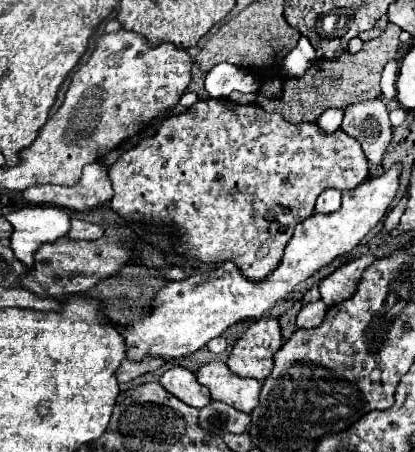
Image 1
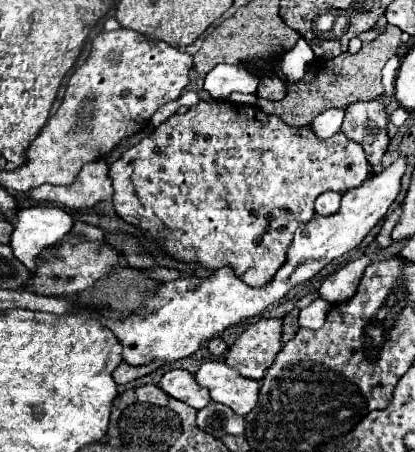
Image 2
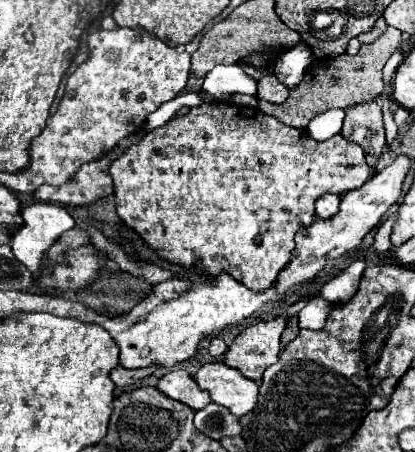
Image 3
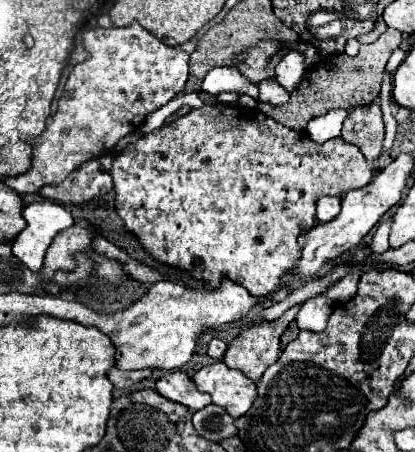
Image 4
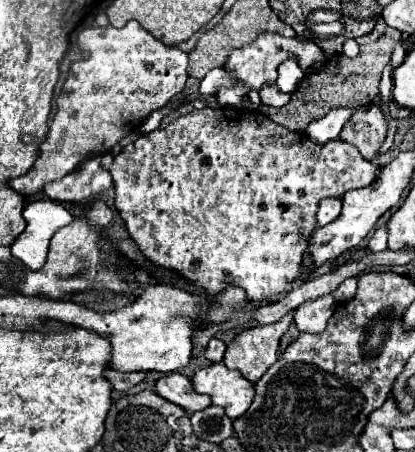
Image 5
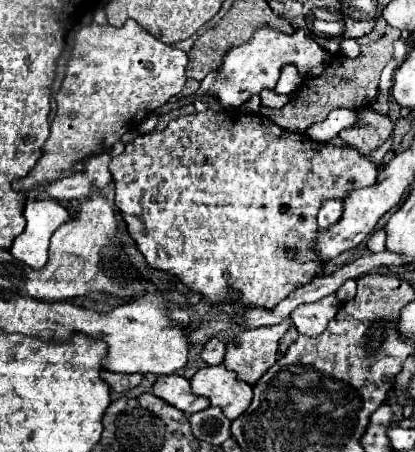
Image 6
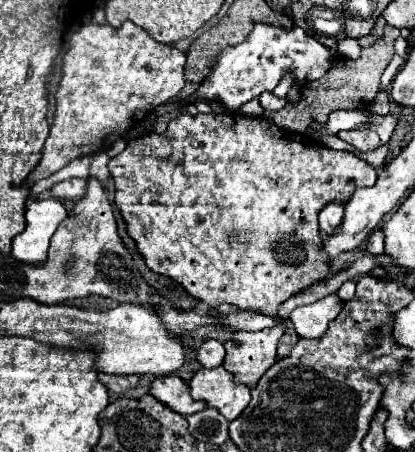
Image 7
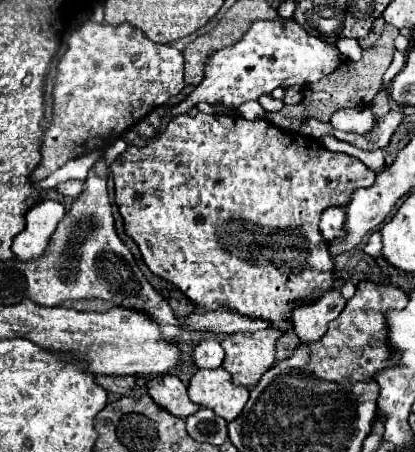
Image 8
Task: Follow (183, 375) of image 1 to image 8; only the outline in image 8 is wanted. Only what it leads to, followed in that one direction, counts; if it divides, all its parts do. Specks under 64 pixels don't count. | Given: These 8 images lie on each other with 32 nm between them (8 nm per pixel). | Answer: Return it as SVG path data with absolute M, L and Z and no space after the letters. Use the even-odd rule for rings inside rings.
M174 374L156 376L148 382L148 394L156 400L158 406L166 408L170 414L186 418L192 412L200 410L200 404L194 404L188 398L188 388L182 384L182 380Z

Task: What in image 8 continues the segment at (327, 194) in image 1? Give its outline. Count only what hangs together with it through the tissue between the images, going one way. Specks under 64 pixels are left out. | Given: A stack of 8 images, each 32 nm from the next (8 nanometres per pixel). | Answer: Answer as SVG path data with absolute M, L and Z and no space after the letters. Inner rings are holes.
M332 206L322 212L320 232L326 240L334 240L344 234L344 206Z

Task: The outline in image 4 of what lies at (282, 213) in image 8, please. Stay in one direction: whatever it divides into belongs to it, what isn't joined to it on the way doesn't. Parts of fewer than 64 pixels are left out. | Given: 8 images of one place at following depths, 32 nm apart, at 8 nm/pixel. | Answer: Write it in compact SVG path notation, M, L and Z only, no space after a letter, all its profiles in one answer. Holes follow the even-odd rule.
M204 104L202 108L192 108L186 116L172 120L172 124L162 126L160 130L154 130L154 132L142 136L136 144L128 146L120 156L114 158L110 174L114 178L118 216L124 220L126 228L138 236L140 244L154 258L158 258L164 264L188 270L194 278L202 278L210 286L216 286L222 276L228 276L230 280L242 284L250 294L266 296L266 294L276 292L280 288L280 284L282 284L280 278L300 258L300 248L296 244L296 238L302 230L312 228L312 224L316 224L316 200L320 196L326 196L326 194L342 196L348 190L366 186L374 178L376 168L366 162L360 148L356 148L354 144L348 144L340 136L326 140L324 144L316 144L314 140L308 140L308 134L304 130L298 132L298 130L292 130L288 126L282 126L280 122L272 120L270 116L264 116L258 108L240 108L236 104Z

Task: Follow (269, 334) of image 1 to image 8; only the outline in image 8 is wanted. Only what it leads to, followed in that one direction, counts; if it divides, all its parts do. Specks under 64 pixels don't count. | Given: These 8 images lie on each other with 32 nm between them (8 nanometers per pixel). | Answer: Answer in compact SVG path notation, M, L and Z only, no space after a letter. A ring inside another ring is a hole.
M266 328L260 332L236 332L222 342L226 350L224 368L232 374L232 382L254 388L262 374L274 366L276 340L282 336L278 328Z

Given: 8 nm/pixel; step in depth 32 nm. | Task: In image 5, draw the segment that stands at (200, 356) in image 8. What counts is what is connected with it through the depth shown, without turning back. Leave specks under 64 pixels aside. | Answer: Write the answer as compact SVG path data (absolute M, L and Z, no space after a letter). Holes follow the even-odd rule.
M212 338L210 344L206 346L204 356L206 356L208 360L212 360L212 362L222 362L224 352L226 352L226 344L224 344L222 340L218 340L218 338Z

